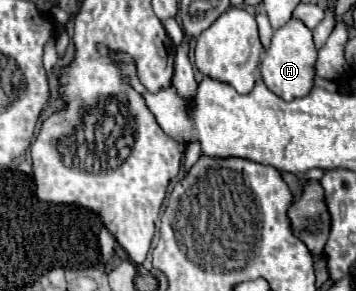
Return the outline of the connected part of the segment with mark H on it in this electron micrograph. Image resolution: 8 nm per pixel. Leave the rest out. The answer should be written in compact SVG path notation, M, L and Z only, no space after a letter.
M293 17L273 33L271 47L269 51L265 51L259 69L265 85L269 85L269 89L273 89L273 93L277 93L281 99L289 101L303 97L305 93L311 91L315 77L315 61L317 61L317 49L313 43L313 33L311 29L305 27L303 21Z

